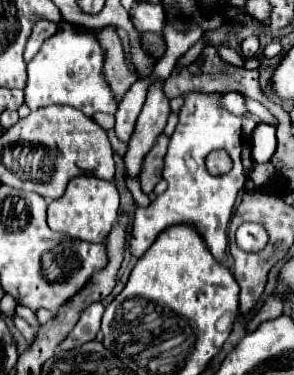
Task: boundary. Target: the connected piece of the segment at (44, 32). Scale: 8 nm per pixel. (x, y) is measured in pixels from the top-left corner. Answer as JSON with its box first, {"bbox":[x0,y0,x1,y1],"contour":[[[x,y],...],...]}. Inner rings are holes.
{"bbox":[24,19,56,61],"contour":[[[42,19],[42,21],[38,21],[36,25],[34,25],[34,29],[32,29],[32,35],[30,35],[30,39],[28,39],[28,43],[26,43],[26,51],[24,51],[24,59],[26,61],[30,61],[38,51],[40,51],[40,47],[42,47],[42,43],[50,37],[50,35],[54,35],[56,33],[56,23],[52,23],[52,21],[46,21],[46,19]]]}

